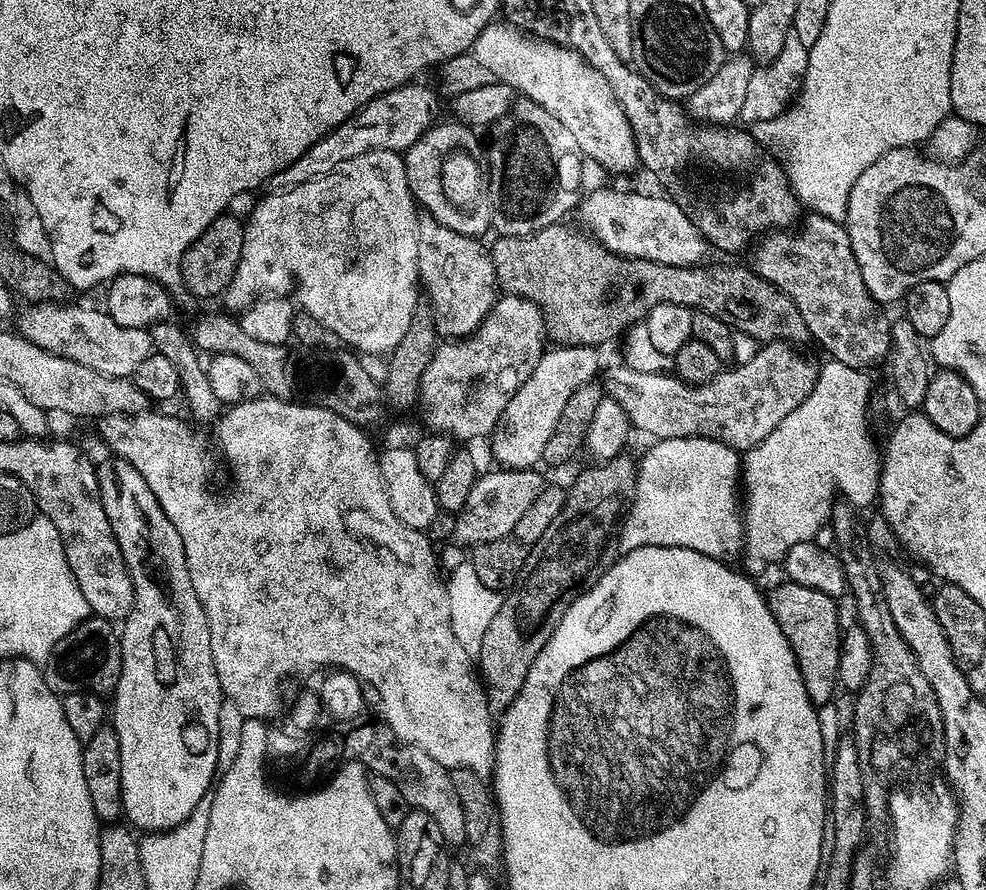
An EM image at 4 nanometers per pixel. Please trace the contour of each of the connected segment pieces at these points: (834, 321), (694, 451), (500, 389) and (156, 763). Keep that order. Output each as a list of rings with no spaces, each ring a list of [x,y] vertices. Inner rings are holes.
[[[815,214],[805,215],[803,224],[801,232],[776,230],[759,241],[755,275],[788,296],[800,315],[800,324],[808,327],[809,334],[829,352],[831,359],[851,368],[871,369],[871,364],[889,355],[892,336],[876,313],[876,301],[864,289],[847,227]]]
[[[706,437],[657,439],[653,444],[653,448],[638,460],[636,489],[614,540],[619,551],[626,553],[646,546],[666,546],[689,548],[717,558],[728,558],[731,552],[739,553],[742,516],[738,511],[738,477],[742,472],[742,460],[738,452]],[[668,472],[680,473],[671,480]]]
[[[501,295],[470,338],[444,342],[435,349],[432,360],[421,376],[418,399],[419,407],[424,407],[428,415],[427,431],[443,434],[456,442],[476,440],[479,436],[491,437],[501,423],[510,398],[520,389],[522,382],[530,378],[534,366],[545,351],[544,319],[538,306],[521,296]]]
[[[119,458],[111,459],[106,461],[104,465],[101,463],[96,470],[96,481],[100,487],[100,506],[106,510],[106,518],[110,522],[112,532],[115,534],[116,541],[120,547],[120,553],[128,567],[128,573],[132,579],[132,588],[134,590],[134,602],[132,603],[132,611],[128,613],[123,621],[122,627],[124,627],[124,632],[122,628],[122,631],[119,633],[120,677],[114,689],[116,713],[113,716],[111,713],[110,724],[111,727],[116,729],[118,742],[120,743],[122,798],[124,799],[123,815],[126,817],[126,820],[128,816],[129,821],[127,820],[127,823],[129,825],[135,826],[137,829],[139,829],[138,827],[145,828],[143,831],[151,834],[163,832],[169,828],[177,828],[182,821],[189,819],[195,813],[192,811],[200,803],[202,803],[201,805],[205,803],[206,797],[209,795],[210,789],[217,779],[218,765],[220,764],[220,759],[218,758],[218,710],[222,703],[222,693],[220,691],[220,683],[218,682],[218,674],[214,670],[214,654],[210,650],[210,630],[206,622],[206,614],[202,610],[202,602],[198,602],[198,594],[194,594],[194,582],[190,582],[190,570],[188,569],[188,559],[182,546],[182,538],[178,534],[178,530],[174,530],[170,518],[166,518],[162,506],[154,498],[150,486],[146,486],[142,476],[125,460]]]

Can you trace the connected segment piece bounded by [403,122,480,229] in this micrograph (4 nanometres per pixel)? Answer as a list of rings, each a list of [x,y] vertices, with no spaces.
[[[437,122],[431,125],[420,135],[418,142],[414,142],[414,146],[406,149],[403,157],[406,178],[412,191],[413,200],[427,215],[433,216],[442,226],[459,229],[462,222],[458,218],[454,218],[452,208],[446,198],[446,190],[442,190],[442,166],[448,161],[448,157],[456,152],[479,153],[480,140],[476,137],[479,135],[468,125],[459,122],[451,123]]]

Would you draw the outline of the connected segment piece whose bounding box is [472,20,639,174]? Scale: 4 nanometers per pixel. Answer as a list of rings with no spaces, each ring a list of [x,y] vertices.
[[[498,20],[488,24],[480,32],[473,44],[472,54],[478,58],[482,66],[489,67],[497,81],[510,85],[513,91],[525,99],[532,100],[543,109],[549,110],[550,114],[553,114],[558,122],[577,139],[580,151],[587,159],[589,157],[604,169],[616,174],[624,174],[637,168],[639,158],[635,136],[629,124],[629,118],[617,100],[608,80],[595,65],[586,64],[582,55],[566,47],[568,46],[557,41],[523,34],[521,29]]]

